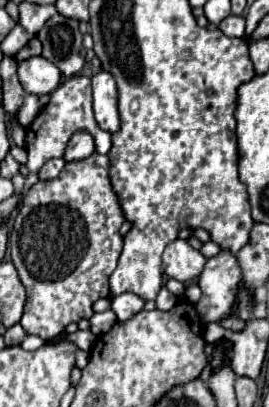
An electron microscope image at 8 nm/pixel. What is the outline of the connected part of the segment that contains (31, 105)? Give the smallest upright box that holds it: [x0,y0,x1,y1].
[17,94,39,128]

